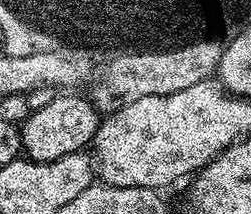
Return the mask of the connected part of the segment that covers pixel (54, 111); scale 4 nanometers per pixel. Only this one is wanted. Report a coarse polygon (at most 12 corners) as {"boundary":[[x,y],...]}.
{"boundary":[[61,92],[20,127],[30,162],[82,153],[101,127],[88,97]]}

